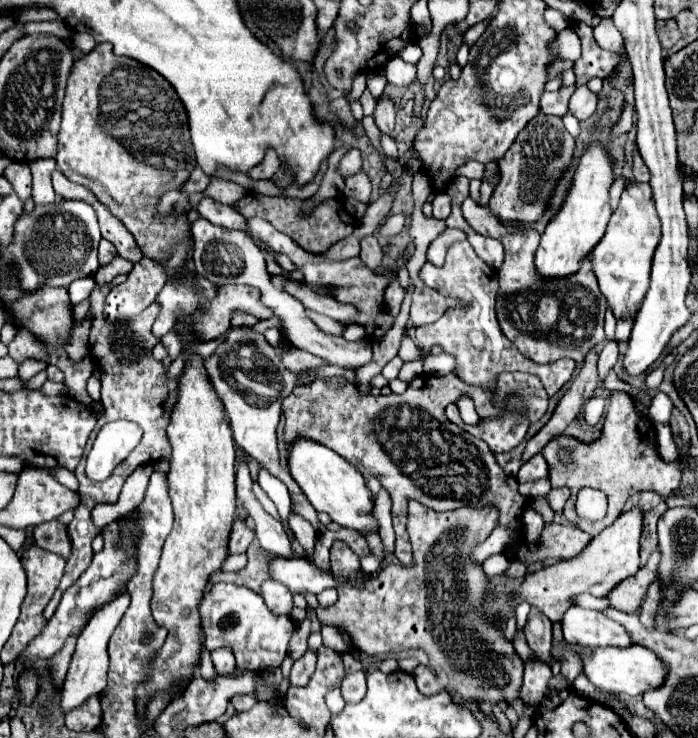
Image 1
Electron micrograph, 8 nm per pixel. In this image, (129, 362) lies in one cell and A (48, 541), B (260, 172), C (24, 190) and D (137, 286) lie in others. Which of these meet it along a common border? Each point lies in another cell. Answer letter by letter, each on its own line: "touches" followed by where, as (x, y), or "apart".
A: touches (69, 541)
B: apart
C: apart
D: touches (104, 305)

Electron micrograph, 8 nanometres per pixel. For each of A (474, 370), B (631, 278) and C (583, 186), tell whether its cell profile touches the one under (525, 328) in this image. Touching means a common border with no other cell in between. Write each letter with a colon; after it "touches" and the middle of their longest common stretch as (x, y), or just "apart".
A: touches (511, 341)
B: touches (597, 281)
C: touches (552, 278)

